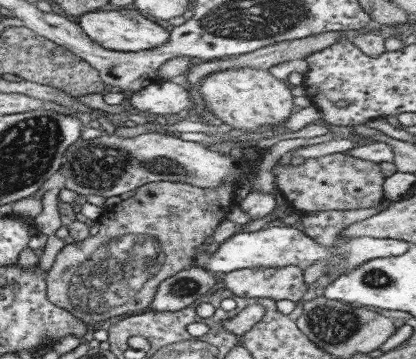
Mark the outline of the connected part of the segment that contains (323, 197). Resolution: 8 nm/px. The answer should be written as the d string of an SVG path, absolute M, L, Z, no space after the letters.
M344 152L311 157L298 166L273 167L273 177L286 204L298 213L366 209L380 203L383 197L383 181L378 163L356 159Z

